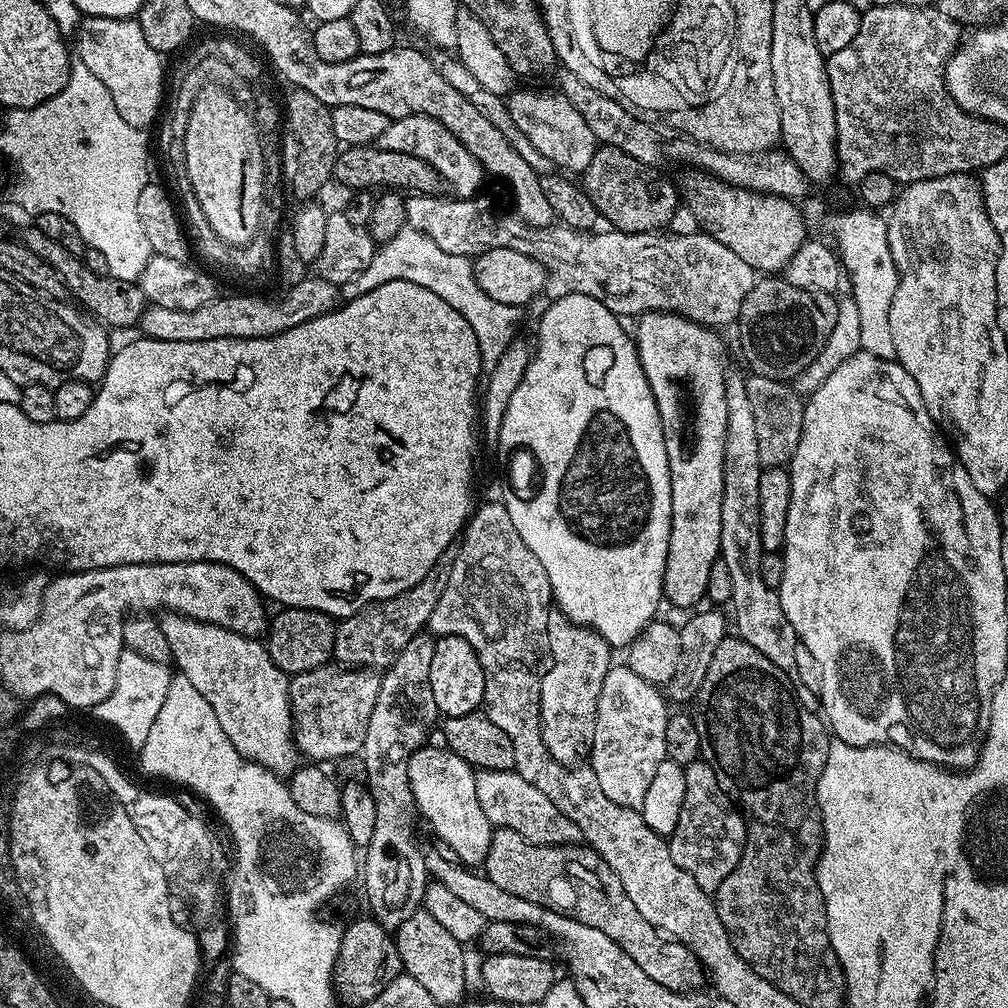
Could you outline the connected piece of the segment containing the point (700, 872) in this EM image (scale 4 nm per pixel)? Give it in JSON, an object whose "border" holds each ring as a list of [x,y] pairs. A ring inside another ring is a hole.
{"border":[[[703,758],[683,765],[686,778],[686,796],[682,801],[681,813],[678,816],[677,828],[670,835],[668,849],[670,858],[702,886],[710,894],[715,893],[718,886],[722,886],[729,874],[738,866],[738,862],[744,853],[744,841],[746,839],[746,820],[727,788],[720,782],[720,775],[709,766]]]}

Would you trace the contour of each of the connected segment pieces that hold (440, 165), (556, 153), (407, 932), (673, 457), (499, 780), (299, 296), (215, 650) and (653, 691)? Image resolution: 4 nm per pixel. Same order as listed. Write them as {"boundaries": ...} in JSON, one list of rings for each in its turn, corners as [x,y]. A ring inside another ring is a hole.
{"boundaries":[[[[407,116],[401,120],[393,120],[386,126],[386,130],[380,136],[379,147],[386,150],[398,150],[402,154],[414,154],[414,158],[420,158],[441,176],[443,183],[453,188],[455,195],[460,198],[472,198],[477,195],[480,183],[486,180],[486,173],[481,164],[438,122],[429,116]]],[[[517,87],[507,97],[508,113],[514,118],[514,126],[530,138],[530,143],[538,149],[538,154],[550,158],[550,162],[568,174],[582,174],[594,158],[598,141],[594,130],[586,126],[586,118],[570,106],[570,102],[558,90],[543,92],[540,88]],[[576,172],[576,173],[572,173]]],[[[417,910],[395,930],[394,939],[404,963],[404,972],[413,976],[420,985],[426,986],[434,1002],[448,1006],[465,999],[464,987],[468,984],[468,976],[464,973],[465,945],[455,940],[430,913]]],[[[645,312],[635,321],[634,339],[636,349],[642,362],[642,370],[646,374],[646,382],[650,382],[650,390],[654,394],[654,402],[658,406],[658,414],[662,422],[662,434],[666,442],[666,458],[670,466],[670,502],[672,503],[672,525],[670,526],[670,550],[666,558],[666,574],[664,575],[664,600],[672,603],[676,608],[695,609],[701,599],[708,594],[708,579],[710,578],[710,566],[720,559],[720,539],[722,538],[722,466],[724,465],[724,451],[726,450],[726,382],[729,373],[724,372],[724,340],[721,333],[706,324],[699,324],[688,320],[685,316],[679,316],[676,312]]],[[[480,770],[476,772],[476,789],[478,802],[482,806],[486,818],[496,828],[514,830],[523,840],[530,844],[580,844],[582,837],[578,826],[538,790],[538,786],[530,786],[526,778],[517,772],[503,772],[502,770]]],[[[313,274],[309,280],[300,280],[285,296],[267,300],[264,296],[224,296],[211,300],[198,310],[166,310],[153,304],[145,308],[138,319],[138,328],[150,340],[166,342],[202,342],[214,338],[262,338],[277,336],[310,318],[318,318],[332,311],[338,304],[337,285]]],[[[164,612],[159,617],[159,623],[162,628],[162,633],[166,634],[166,639],[170,644],[172,651],[171,663],[177,664],[179,671],[186,678],[190,678],[190,683],[194,685],[198,694],[202,694],[202,698],[206,698],[206,702],[210,702],[210,707],[214,709],[214,714],[218,717],[219,724],[222,725],[222,730],[226,730],[226,738],[230,738],[230,742],[234,742],[234,750],[238,750],[238,754],[245,756],[247,760],[255,760],[257,764],[261,764],[263,768],[268,768],[276,773],[281,778],[288,778],[297,771],[298,763],[296,764],[296,756],[298,757],[298,749],[294,739],[294,721],[292,718],[292,699],[288,693],[288,682],[290,676],[281,670],[271,660],[267,647],[259,639],[251,636],[243,636],[237,632],[231,632],[220,626],[207,624],[201,620],[191,620],[188,616],[183,616],[177,612]]],[[[613,666],[606,674],[606,682],[602,686],[602,694],[598,698],[598,710],[592,735],[592,751],[590,767],[598,778],[598,786],[602,786],[602,794],[623,808],[640,810],[646,790],[657,773],[658,766],[666,759],[666,722],[670,708],[664,705],[665,697],[660,697],[661,689],[657,685],[646,682],[646,678],[638,678],[634,670],[626,666]]]]}

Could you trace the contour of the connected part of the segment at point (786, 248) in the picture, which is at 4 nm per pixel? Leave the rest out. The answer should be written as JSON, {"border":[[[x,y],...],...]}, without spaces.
{"border":[[[692,170],[682,184],[682,200],[701,220],[703,231],[714,237],[722,246],[734,250],[746,266],[755,268],[760,274],[780,274],[785,266],[798,254],[798,250],[809,239],[799,207],[785,196],[770,196],[752,192],[749,188],[735,188],[717,180],[707,172]]]}

